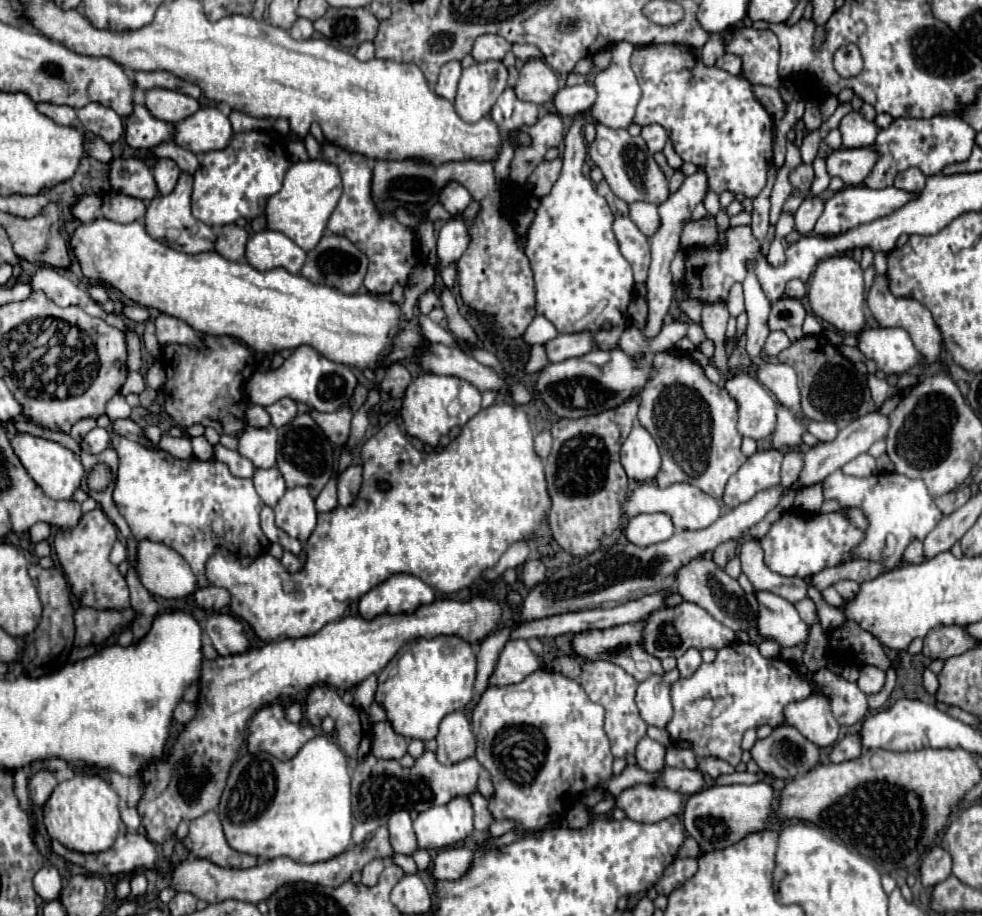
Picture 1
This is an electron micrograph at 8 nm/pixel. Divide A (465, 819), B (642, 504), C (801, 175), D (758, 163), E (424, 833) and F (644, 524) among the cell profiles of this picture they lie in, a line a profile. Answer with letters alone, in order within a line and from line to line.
A E
B
C
D
F

